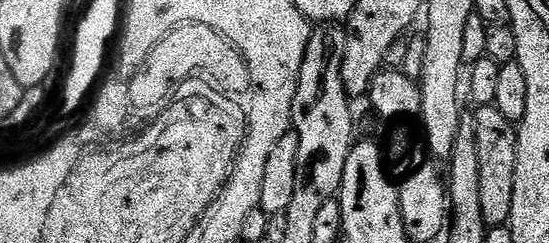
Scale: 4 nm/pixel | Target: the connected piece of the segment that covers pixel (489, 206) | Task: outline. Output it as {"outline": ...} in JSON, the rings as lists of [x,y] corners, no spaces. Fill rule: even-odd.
{"outline":[[[482,105],[475,110],[476,147],[482,185],[482,219],[485,226],[504,227],[512,214],[514,203],[514,167],[516,166],[517,126],[502,115],[495,105]]]}

